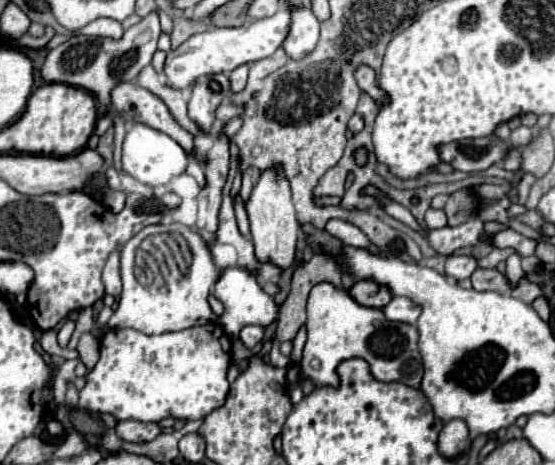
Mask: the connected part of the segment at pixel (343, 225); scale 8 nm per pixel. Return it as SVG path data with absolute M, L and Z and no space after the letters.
M331 219L327 225L325 225L325 231L331 233L333 237L341 239L343 243L347 245L353 245L353 247L365 247L373 253L379 253L379 249L375 249L375 245L371 245L367 241L367 237L363 237L363 231L347 221L341 221L341 219Z

